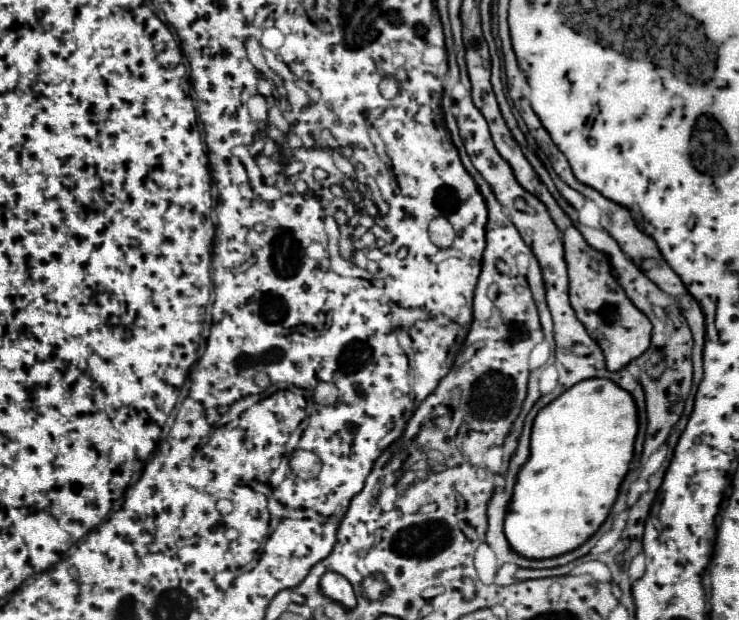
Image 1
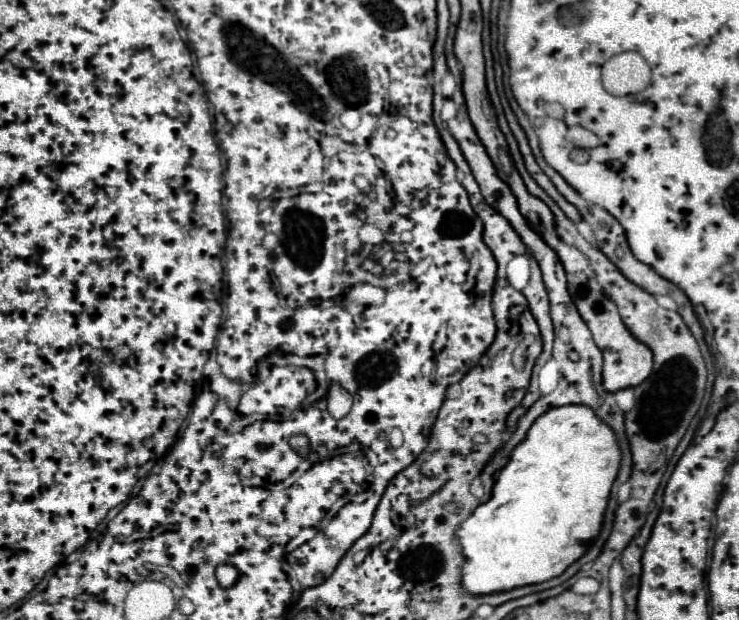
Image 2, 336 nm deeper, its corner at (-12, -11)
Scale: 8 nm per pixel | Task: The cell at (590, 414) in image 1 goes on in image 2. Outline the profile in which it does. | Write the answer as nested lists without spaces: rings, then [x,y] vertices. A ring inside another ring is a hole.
[[[557,406],[537,418],[525,440],[511,454],[509,464],[495,474],[493,496],[481,504],[457,530],[465,564],[461,584],[469,594],[493,594],[561,576],[579,560],[599,536],[611,486],[619,474],[623,454],[617,436],[589,406]]]

